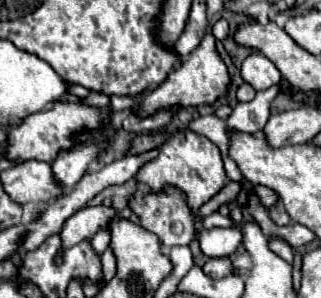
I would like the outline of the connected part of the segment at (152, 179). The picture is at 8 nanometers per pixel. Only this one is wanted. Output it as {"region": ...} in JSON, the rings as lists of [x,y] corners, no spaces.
{"region":[[[184,128],[184,130],[170,132],[170,134],[166,134],[166,132],[138,134],[130,142],[126,154],[128,156],[144,154],[152,148],[158,150],[156,160],[150,160],[148,164],[144,164],[144,168],[140,168],[140,172],[136,172],[134,178],[138,182],[144,182],[146,186],[150,186],[154,192],[162,192],[168,186],[176,186],[178,190],[184,192],[186,204],[192,210],[198,210],[202,204],[206,204],[210,198],[214,198],[226,184],[226,172],[224,172],[220,148],[212,140],[208,140],[206,136],[202,136],[198,132]]]}

